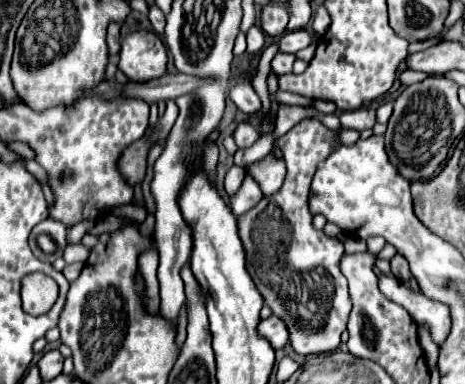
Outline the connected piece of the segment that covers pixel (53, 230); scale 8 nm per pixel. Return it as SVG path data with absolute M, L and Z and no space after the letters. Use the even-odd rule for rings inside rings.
M45 218L43 222L39 222L39 224L31 230L31 234L29 234L29 248L33 250L33 254L35 254L37 260L41 260L41 262L55 262L59 256L63 256L63 250L65 250L65 246L67 246L67 240L65 240L65 238L67 238L67 228L65 228L63 224L59 224L59 220ZM41 234L47 234L47 236L53 240L55 250L53 250L51 254L45 254L45 252L39 248L37 236L41 236Z

